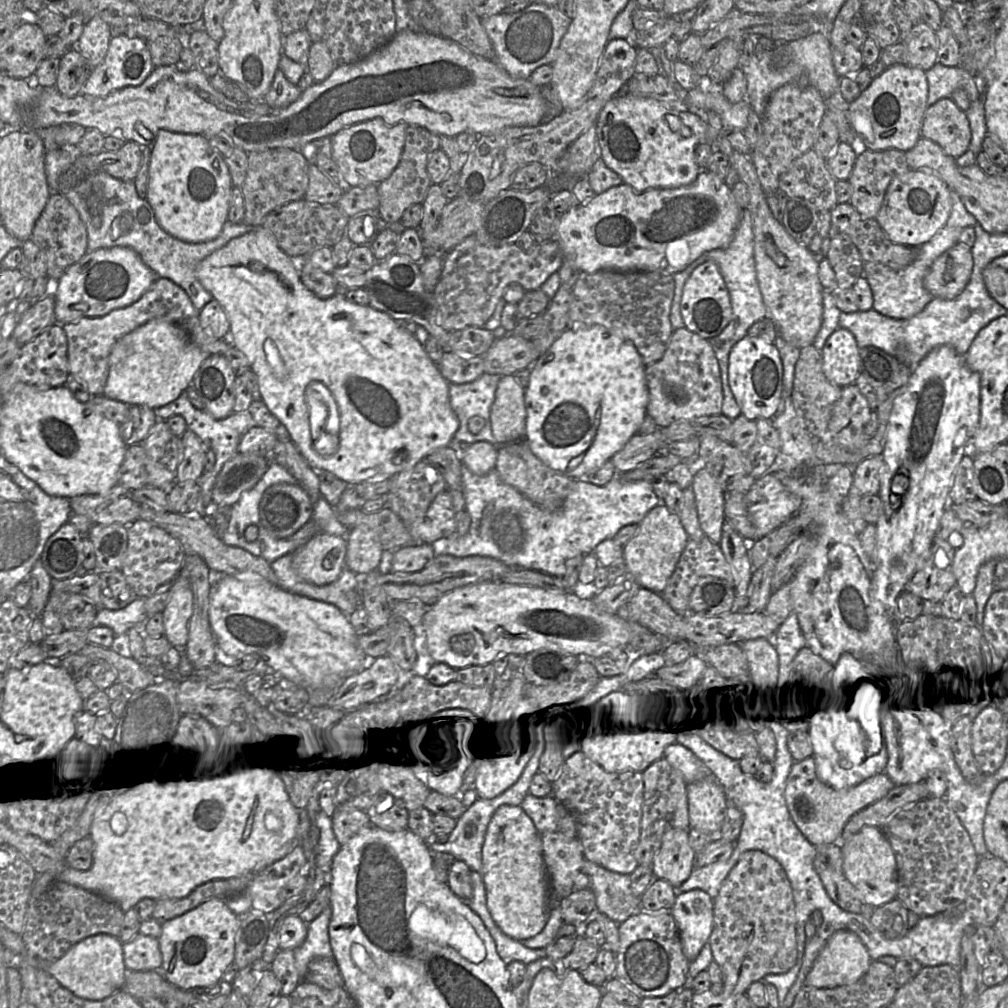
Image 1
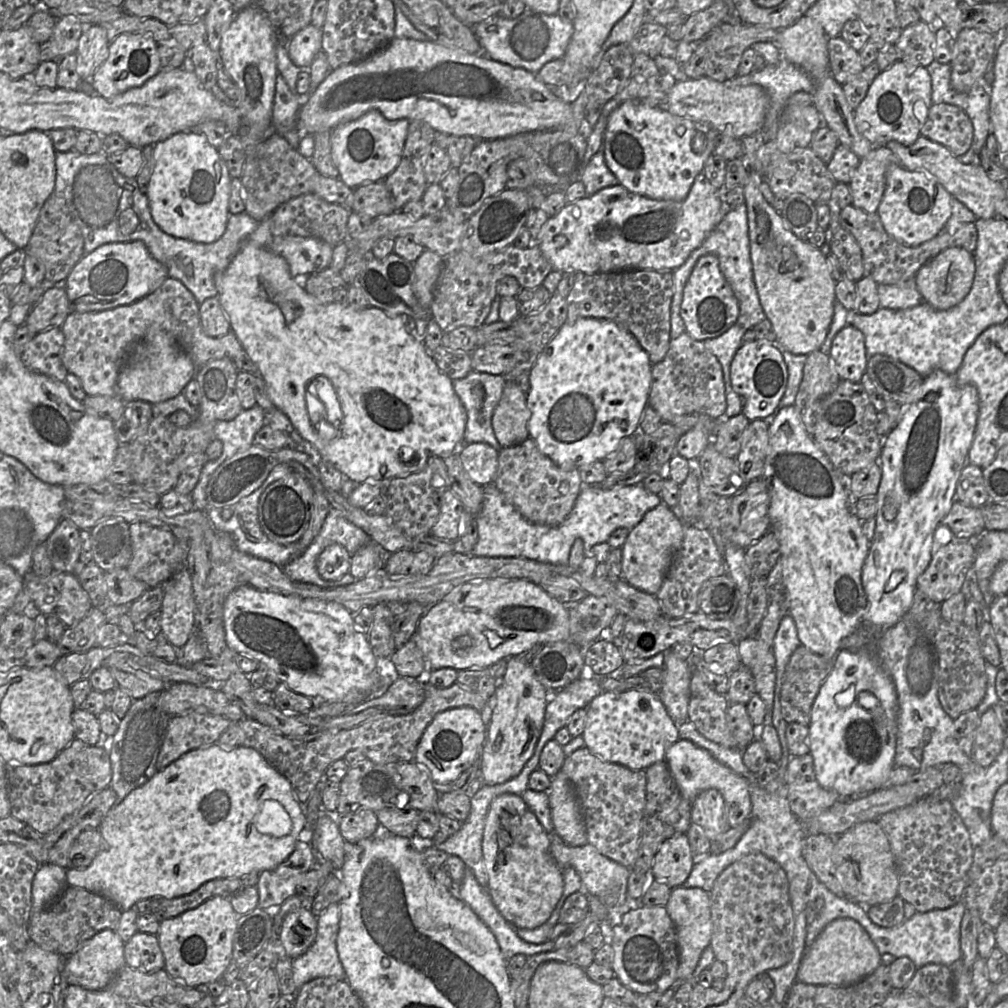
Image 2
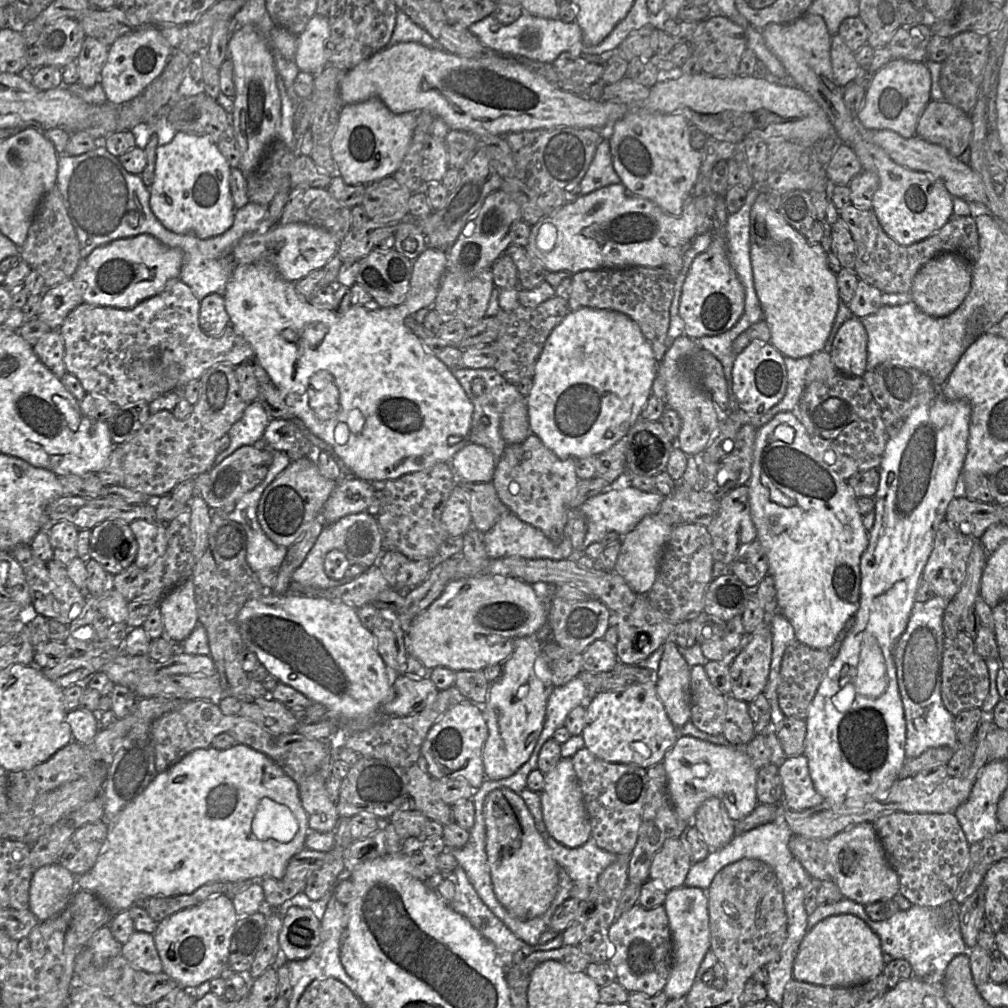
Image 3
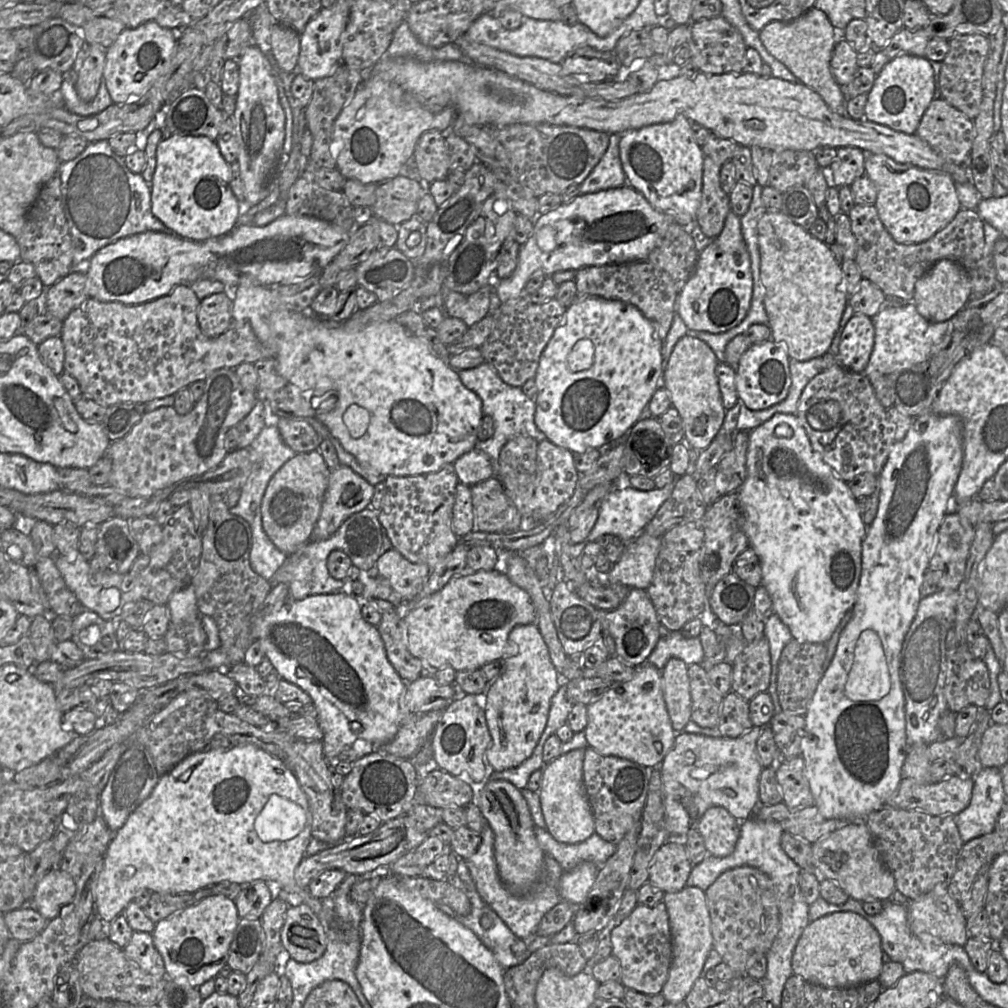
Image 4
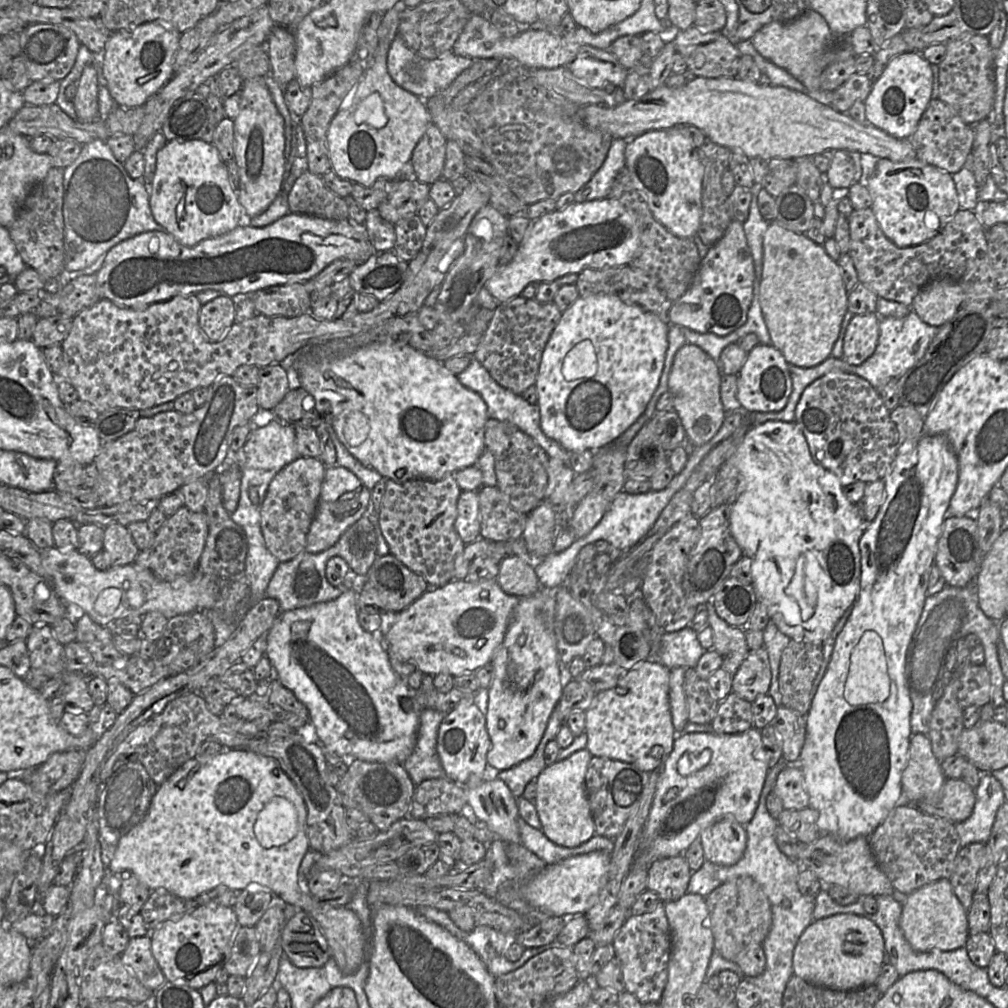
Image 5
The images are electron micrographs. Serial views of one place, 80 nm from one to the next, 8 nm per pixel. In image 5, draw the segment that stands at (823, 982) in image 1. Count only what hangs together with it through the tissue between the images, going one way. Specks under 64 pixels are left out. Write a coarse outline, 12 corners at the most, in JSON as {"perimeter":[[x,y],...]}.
{"perimeter":[[855,914],[814,920],[793,974],[829,989],[876,983],[882,932]]}

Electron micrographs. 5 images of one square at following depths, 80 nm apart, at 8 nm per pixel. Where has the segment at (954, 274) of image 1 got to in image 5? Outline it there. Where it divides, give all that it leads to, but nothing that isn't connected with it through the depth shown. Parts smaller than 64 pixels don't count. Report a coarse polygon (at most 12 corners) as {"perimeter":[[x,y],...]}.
{"perimeter":[[940,278],[919,291],[911,308],[940,327],[963,299],[959,283]]}

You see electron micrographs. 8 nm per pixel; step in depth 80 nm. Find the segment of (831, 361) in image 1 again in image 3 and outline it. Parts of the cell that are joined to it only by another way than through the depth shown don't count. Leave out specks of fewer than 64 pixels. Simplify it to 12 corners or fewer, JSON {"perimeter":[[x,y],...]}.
{"perimeter":[[855,316],[839,328],[830,356],[838,372],[863,377],[867,331]]}

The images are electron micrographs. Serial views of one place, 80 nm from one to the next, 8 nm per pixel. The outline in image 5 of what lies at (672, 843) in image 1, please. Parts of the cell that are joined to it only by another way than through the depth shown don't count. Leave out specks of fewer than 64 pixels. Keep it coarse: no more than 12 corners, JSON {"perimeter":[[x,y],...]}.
{"perimeter":[[683,854],[653,861],[647,889],[664,902],[687,893]]}

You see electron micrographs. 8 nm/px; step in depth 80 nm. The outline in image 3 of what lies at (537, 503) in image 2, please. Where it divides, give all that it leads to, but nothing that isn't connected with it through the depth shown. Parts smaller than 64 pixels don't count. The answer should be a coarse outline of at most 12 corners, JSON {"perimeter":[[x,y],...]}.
{"perimeter":[[539,437],[507,445],[492,484],[559,543],[579,483]]}

